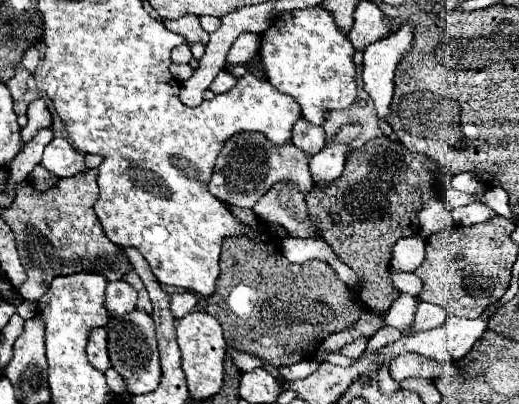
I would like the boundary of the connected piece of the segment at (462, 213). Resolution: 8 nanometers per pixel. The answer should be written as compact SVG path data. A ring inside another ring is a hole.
M480 200L470 202L470 204L462 206L462 208L454 208L454 210L452 210L454 224L466 224L466 226L478 224L478 222L486 222L488 216L492 216L492 214L496 214L496 212L490 210L490 208L488 208L484 202L480 202Z

